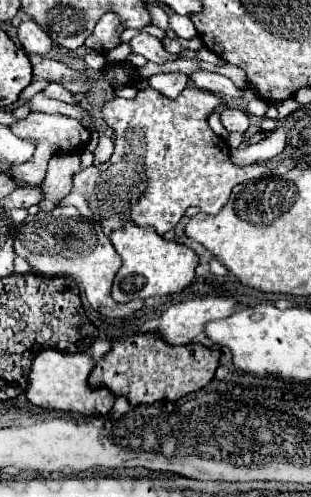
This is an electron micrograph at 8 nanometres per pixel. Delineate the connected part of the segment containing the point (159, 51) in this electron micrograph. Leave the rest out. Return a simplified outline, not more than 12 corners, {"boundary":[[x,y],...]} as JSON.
{"boundary":[[140,32],[130,40],[132,52],[164,64],[176,60],[162,40]]}

